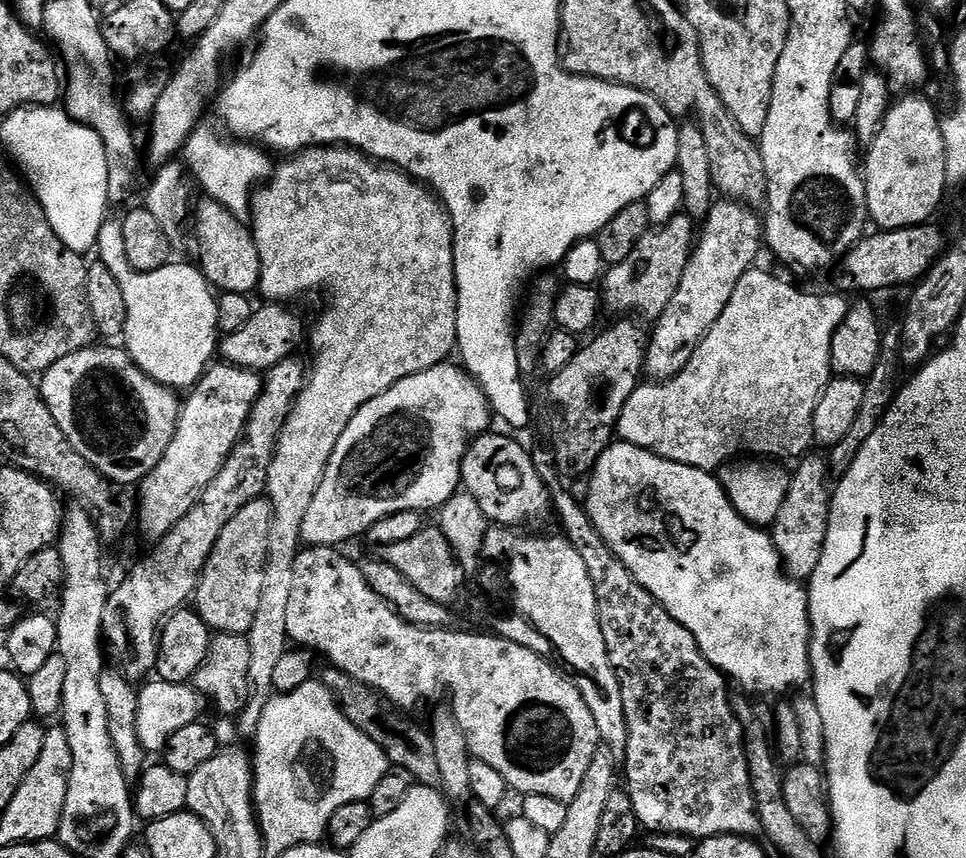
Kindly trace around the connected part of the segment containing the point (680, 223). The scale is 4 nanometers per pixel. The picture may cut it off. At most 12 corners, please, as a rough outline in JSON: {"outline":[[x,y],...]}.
{"outline":[[694,221],[653,227],[602,276],[602,304],[655,322],[682,282]]}

